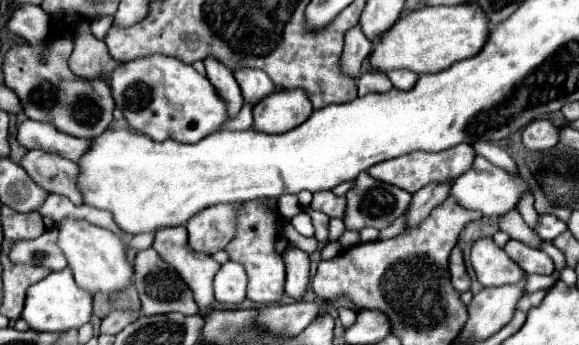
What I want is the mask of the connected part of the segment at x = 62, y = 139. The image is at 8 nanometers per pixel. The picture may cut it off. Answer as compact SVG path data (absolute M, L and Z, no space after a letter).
M25 119L19 125L17 141L25 149L41 149L41 151L57 153L71 161L79 161L81 155L89 147L87 139L71 137L67 133L57 131L53 123L41 123L41 121L33 121L33 119Z

